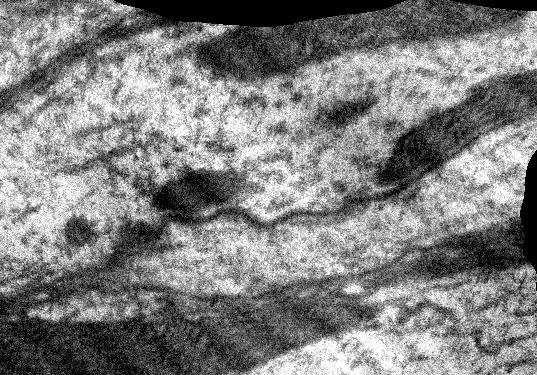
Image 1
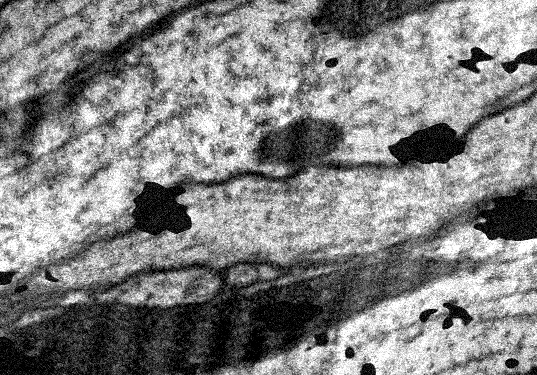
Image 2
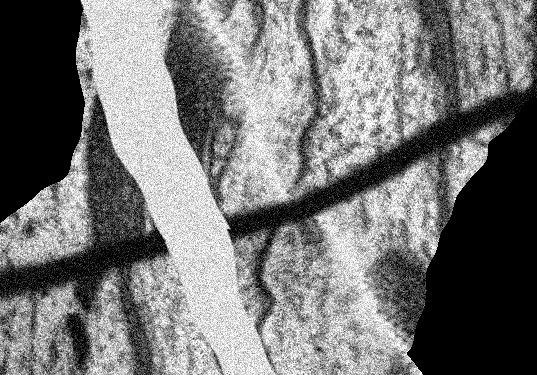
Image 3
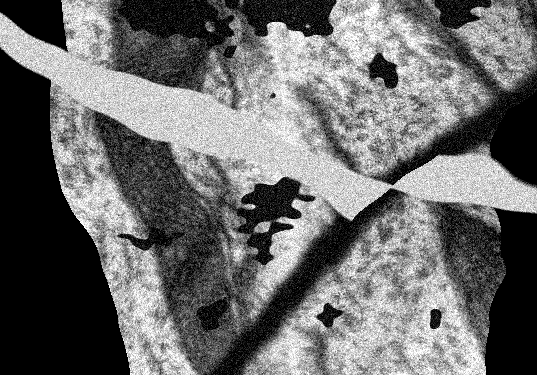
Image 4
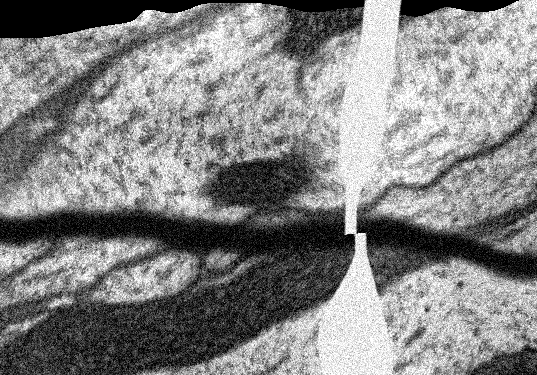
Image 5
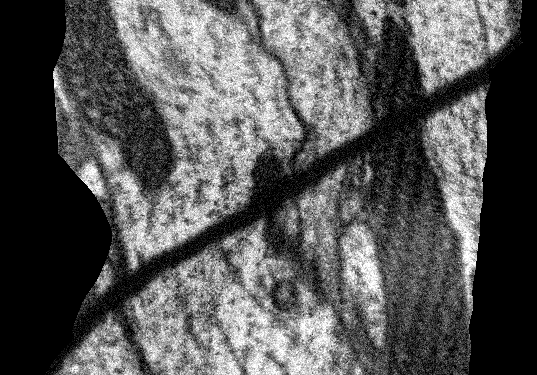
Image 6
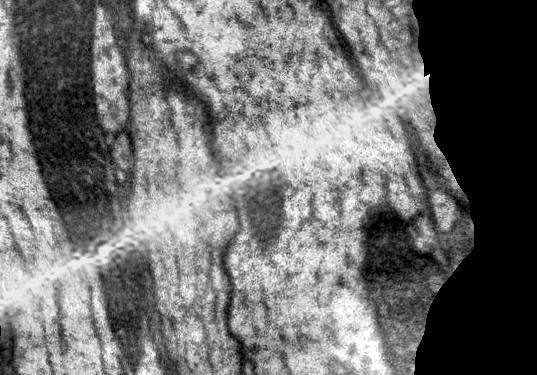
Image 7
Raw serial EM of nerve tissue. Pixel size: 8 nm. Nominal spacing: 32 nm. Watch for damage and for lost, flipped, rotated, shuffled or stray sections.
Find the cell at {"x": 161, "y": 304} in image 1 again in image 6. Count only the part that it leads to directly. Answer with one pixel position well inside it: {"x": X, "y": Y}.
{"x": 351, "y": 203}

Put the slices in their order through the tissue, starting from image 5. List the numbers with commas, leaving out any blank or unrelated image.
5, 3, 2, 4, 7, 6, 1

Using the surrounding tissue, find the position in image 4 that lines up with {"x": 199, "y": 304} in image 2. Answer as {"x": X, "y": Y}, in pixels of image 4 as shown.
{"x": 187, "y": 185}

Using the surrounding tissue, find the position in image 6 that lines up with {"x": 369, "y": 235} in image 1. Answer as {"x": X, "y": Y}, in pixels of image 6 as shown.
{"x": 305, "y": 33}

